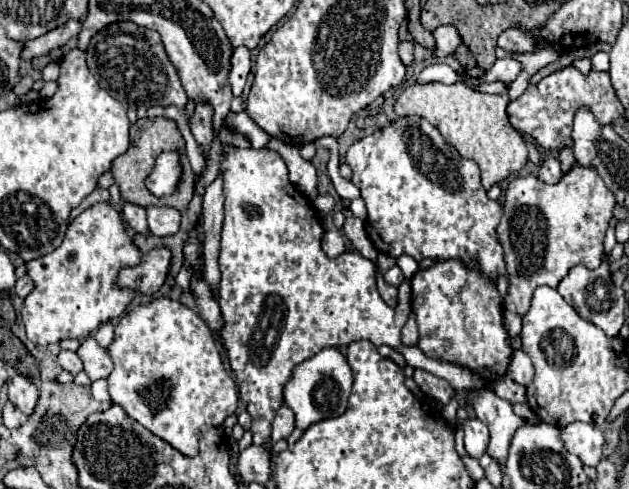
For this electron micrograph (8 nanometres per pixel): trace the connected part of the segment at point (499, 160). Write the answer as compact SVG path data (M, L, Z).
M416 83L402 91L394 105L394 113L400 117L420 115L430 121L464 159L472 159L478 163L482 187L490 189L492 185L506 179L510 173L520 171L528 161L526 143L506 115L508 103L510 99L504 95L478 93L466 83Z

